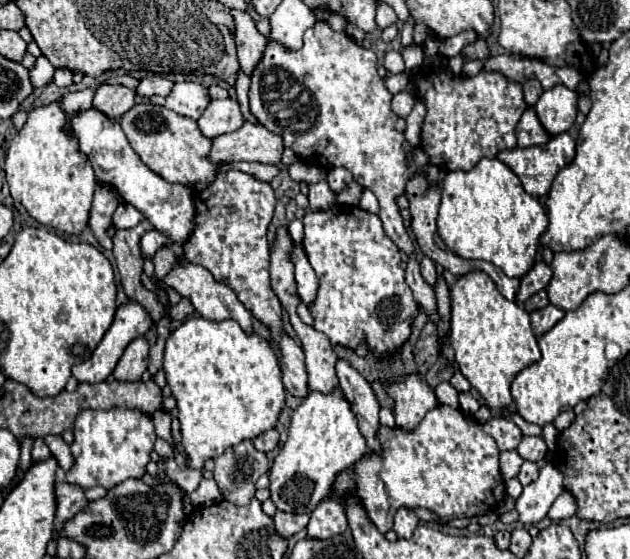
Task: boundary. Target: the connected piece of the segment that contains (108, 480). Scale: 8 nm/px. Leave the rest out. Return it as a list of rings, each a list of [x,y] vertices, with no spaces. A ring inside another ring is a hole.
[[[84,408],[78,412],[74,426],[74,442],[70,444],[74,466],[66,472],[66,482],[76,484],[82,490],[102,486],[112,490],[120,482],[134,478],[140,480],[146,474],[150,462],[150,452],[154,450],[156,432],[148,414],[142,414],[138,408],[110,408],[110,410],[90,410]]]

